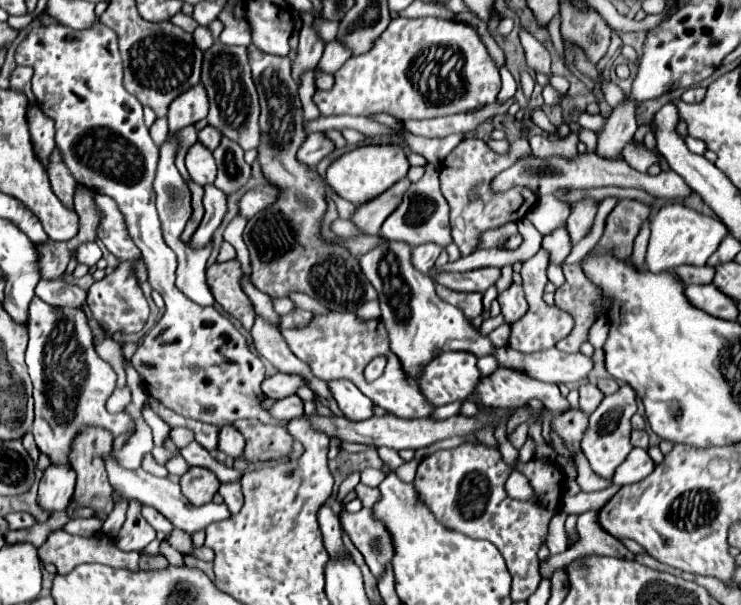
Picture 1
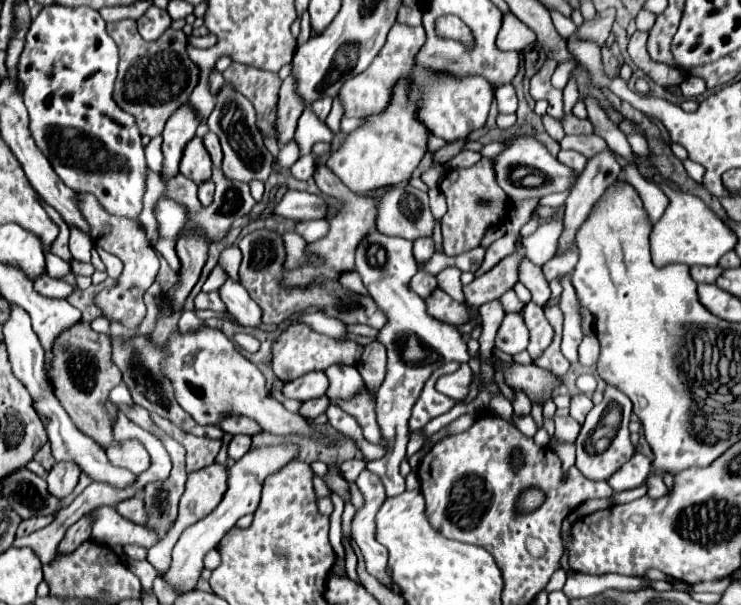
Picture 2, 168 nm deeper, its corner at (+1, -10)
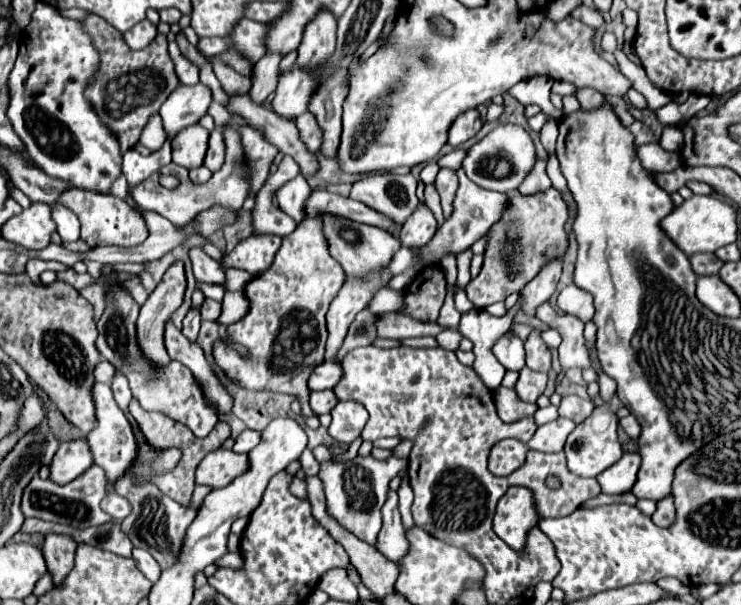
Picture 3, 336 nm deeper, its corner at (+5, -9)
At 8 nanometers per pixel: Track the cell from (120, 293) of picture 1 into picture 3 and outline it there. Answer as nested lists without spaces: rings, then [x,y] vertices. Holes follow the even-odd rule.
[[[71,189],[63,193],[59,203],[67,205],[81,221],[81,239],[91,248],[95,245],[125,245],[133,247],[139,245],[147,239],[149,231],[145,225],[145,219],[141,211],[131,207],[127,201],[93,193],[93,191],[81,191],[81,189]]]

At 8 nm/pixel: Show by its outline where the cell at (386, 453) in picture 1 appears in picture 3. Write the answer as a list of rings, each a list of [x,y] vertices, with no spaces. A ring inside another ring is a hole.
[[[339,401],[331,411],[331,425],[329,435],[341,443],[349,445],[353,439],[357,439],[367,423],[367,409],[353,401]]]

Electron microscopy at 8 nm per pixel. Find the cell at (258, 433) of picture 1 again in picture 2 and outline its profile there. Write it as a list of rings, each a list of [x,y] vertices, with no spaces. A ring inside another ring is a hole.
[[[227,418],[227,422],[223,422],[221,430],[223,432],[233,432],[233,434],[243,432],[243,434],[255,436],[255,434],[261,432],[261,426],[255,424],[255,422],[251,422],[249,418]]]

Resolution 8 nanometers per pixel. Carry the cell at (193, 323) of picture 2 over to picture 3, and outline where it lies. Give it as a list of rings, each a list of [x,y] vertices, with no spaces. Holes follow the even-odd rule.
[[[207,299],[203,301],[201,305],[201,319],[209,319],[209,321],[215,321],[221,313],[221,303],[217,303],[215,299]]]

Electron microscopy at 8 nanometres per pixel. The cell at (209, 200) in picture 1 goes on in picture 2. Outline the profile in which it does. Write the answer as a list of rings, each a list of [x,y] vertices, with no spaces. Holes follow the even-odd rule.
[[[209,180],[209,182],[203,182],[201,186],[199,186],[199,200],[201,200],[201,204],[203,206],[209,206],[211,202],[213,202],[213,182]]]

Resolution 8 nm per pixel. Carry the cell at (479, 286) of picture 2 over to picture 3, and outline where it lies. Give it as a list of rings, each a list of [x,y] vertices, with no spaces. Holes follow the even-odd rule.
[[[547,189],[535,195],[509,193],[509,207],[503,211],[501,219],[487,231],[487,247],[483,253],[483,265],[475,279],[469,281],[465,293],[477,309],[485,309],[497,301],[503,301],[511,293],[519,293],[539,269],[551,259],[563,257],[569,241],[565,223],[569,219],[567,203],[557,189]]]

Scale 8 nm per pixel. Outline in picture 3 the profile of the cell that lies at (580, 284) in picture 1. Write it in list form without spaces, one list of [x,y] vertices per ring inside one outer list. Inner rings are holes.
[[[531,331],[527,343],[525,343],[525,353],[527,353],[527,367],[533,371],[549,373],[551,369],[551,355],[547,345],[539,337],[541,331]]]

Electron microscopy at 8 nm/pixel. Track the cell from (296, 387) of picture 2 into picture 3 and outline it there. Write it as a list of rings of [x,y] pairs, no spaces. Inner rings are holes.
[[[323,361],[321,365],[315,367],[315,371],[309,377],[309,389],[311,391],[323,391],[323,389],[333,389],[343,375],[341,363],[331,363]]]

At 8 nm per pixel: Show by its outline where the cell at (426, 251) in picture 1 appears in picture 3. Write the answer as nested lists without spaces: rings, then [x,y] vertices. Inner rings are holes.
[[[421,201],[415,209],[415,213],[411,213],[411,217],[403,223],[403,229],[399,231],[399,239],[403,247],[419,247],[425,245],[433,233],[437,229],[437,219],[433,215],[433,211]]]

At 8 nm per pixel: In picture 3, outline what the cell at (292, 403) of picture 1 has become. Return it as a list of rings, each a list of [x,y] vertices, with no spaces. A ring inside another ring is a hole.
[[[311,391],[309,405],[311,405],[315,415],[329,413],[337,405],[337,397],[335,397],[333,391]]]

